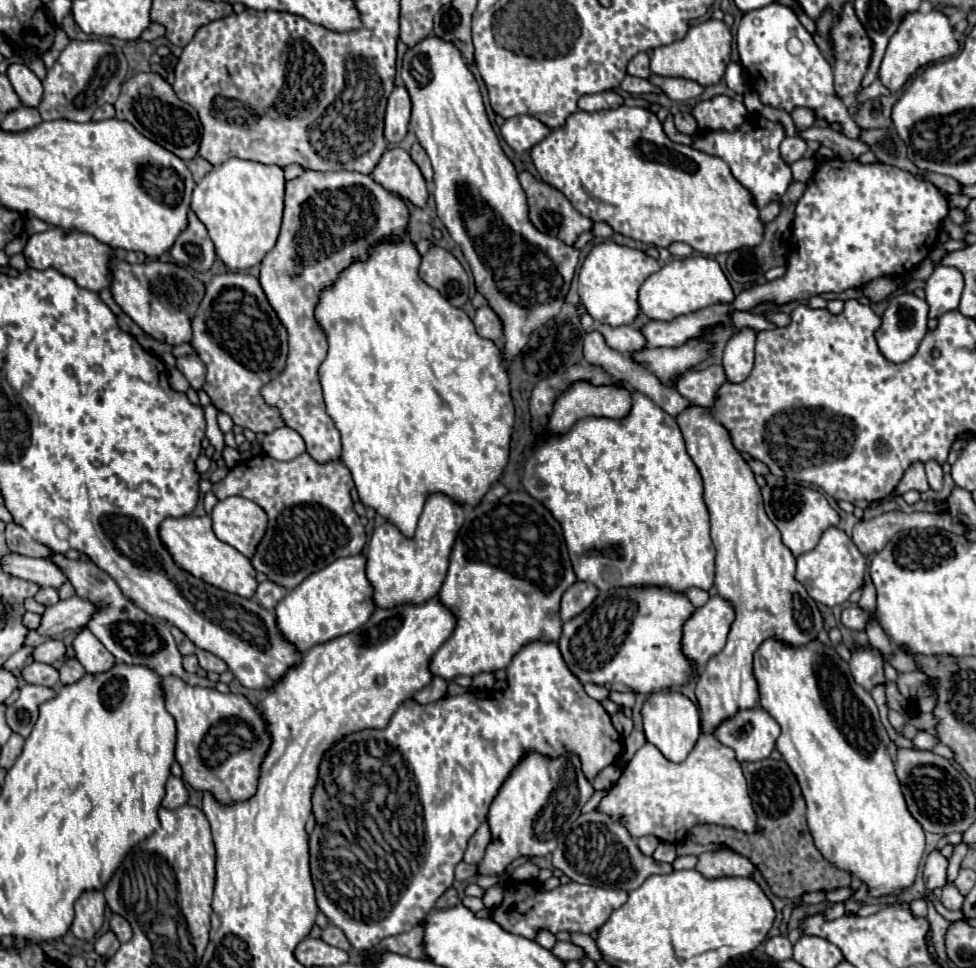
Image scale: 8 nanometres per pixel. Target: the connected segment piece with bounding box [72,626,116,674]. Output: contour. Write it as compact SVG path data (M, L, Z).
M86 626L72 640L72 650L74 650L76 660L90 674L110 670L116 662L114 656L110 656L110 652L106 652L106 648L102 648L102 642Z

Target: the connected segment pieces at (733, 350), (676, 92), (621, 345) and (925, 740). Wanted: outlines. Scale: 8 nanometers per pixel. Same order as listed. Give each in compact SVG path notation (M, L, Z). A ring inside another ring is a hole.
M748 326L736 328L736 332L730 336L722 358L728 382L742 382L750 374L754 366L754 340L756 330Z
M652 74L648 80L650 80L650 84L660 86L660 90L664 94L668 94L670 100L678 100L678 102L696 98L704 90L700 84L696 84L692 80L684 80L684 78L660 78L660 76Z
M600 324L596 330L600 330L600 334L604 336L606 344L618 352L636 352L644 348L644 338L638 330L630 328L630 326L610 326L610 324Z
M919 732L919 736L915 736L913 739L914 745L921 750L932 750L936 744L938 744L938 738L936 735L930 735L927 732Z

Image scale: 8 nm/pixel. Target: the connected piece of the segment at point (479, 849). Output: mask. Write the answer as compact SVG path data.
M484 820L478 830L474 832L474 836L470 838L468 842L468 850L464 854L464 862L466 864L478 864L482 858L484 858L484 852L486 852L486 846L490 842L490 826L488 826L488 820Z

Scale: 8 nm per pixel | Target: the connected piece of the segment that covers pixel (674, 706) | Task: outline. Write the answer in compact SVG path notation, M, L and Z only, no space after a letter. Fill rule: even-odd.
M652 692L642 706L642 724L646 740L652 742L668 760L682 762L694 748L700 736L700 714L696 704L680 692Z

